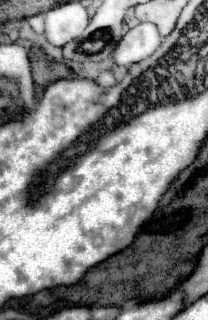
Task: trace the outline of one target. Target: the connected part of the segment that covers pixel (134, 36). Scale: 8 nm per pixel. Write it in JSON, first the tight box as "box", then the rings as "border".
{"box":[114,24,162,66],"border":[[[138,24],[130,28],[114,52],[114,62],[118,66],[130,66],[134,62],[140,62],[160,46],[162,36],[158,34],[158,28],[154,24]]]}

